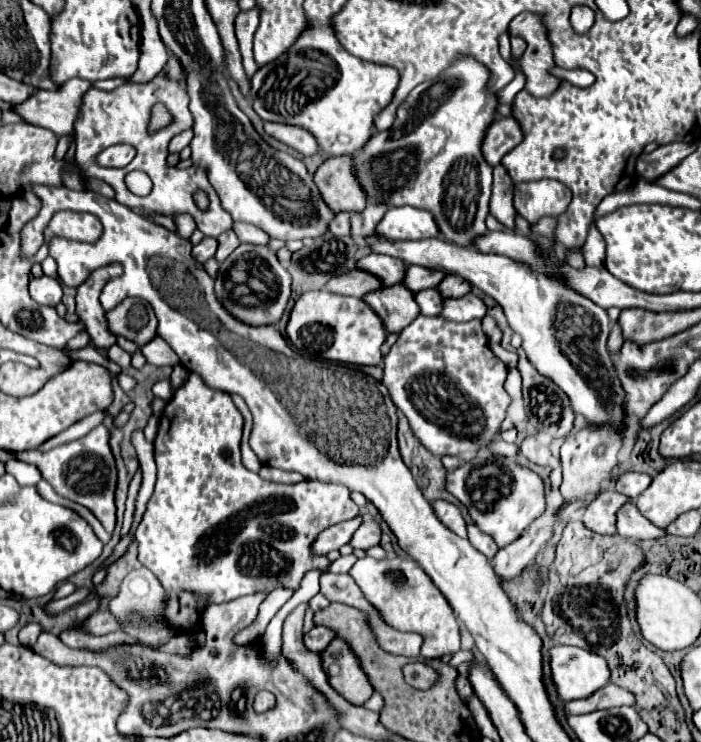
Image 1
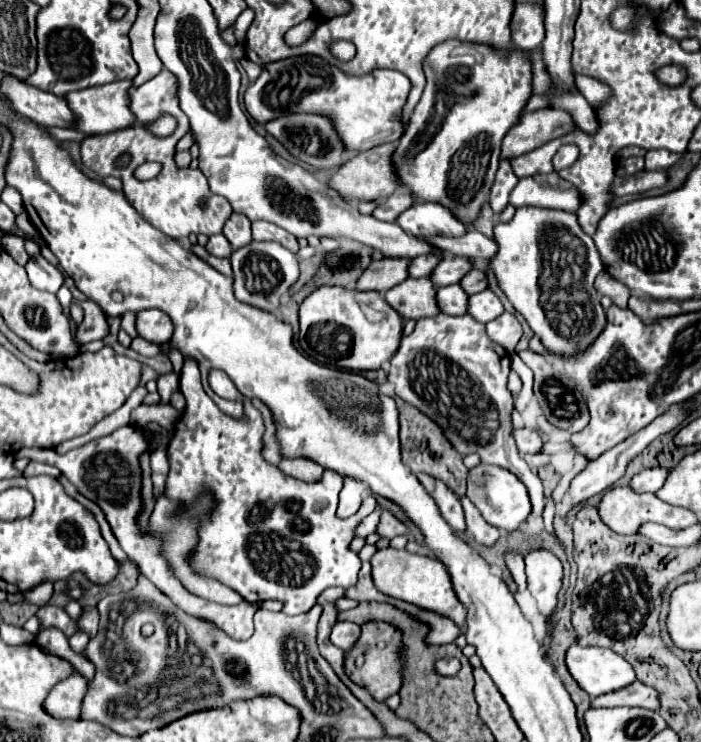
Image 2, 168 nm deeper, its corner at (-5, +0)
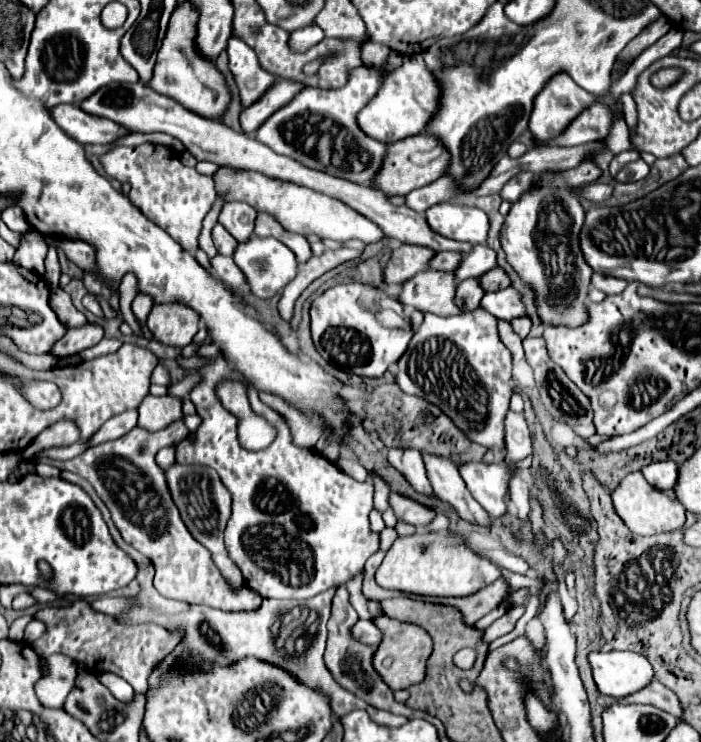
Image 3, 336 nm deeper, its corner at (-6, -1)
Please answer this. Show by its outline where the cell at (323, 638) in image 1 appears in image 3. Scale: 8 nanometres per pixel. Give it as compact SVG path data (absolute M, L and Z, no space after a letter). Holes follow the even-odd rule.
M358 620L350 628L350 634L352 634L354 640L358 640L358 642L362 642L366 646L372 646L372 648L376 648L378 642L380 642L380 638L382 638L380 632L378 632L378 628L372 624L372 620Z

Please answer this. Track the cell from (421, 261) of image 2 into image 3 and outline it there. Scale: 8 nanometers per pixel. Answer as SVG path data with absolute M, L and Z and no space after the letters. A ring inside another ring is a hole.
M438 252L430 260L428 268L442 270L442 272L452 272L452 270L456 270L456 266L458 266L460 260L462 260L462 254L458 254L458 252Z

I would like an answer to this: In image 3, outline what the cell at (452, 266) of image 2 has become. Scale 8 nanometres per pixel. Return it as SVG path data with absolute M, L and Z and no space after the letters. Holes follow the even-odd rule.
M478 244L470 254L462 258L458 268L454 270L456 280L466 280L466 278L478 278L480 274L492 270L496 266L496 254L484 244Z

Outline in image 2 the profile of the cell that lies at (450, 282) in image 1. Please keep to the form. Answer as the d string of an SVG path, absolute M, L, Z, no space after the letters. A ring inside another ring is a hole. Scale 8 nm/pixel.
M473 269L471 273L467 273L463 279L461 279L461 287L465 289L465 293L473 295L473 293L479 293L483 289L487 289L487 277L481 269Z

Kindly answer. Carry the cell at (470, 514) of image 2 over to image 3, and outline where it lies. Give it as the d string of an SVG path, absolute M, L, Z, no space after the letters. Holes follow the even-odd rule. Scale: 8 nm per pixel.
M424 454L422 458L426 462L426 472L430 474L430 484L434 486L434 492L438 494L438 498L454 506L456 514L462 520L488 528L492 520L486 514L486 510L466 490L462 476L458 476L460 474L458 468L448 458L438 458L430 454Z

